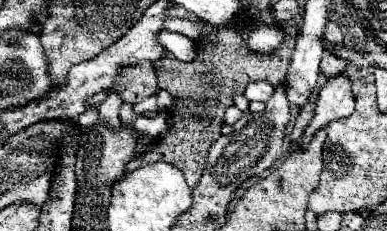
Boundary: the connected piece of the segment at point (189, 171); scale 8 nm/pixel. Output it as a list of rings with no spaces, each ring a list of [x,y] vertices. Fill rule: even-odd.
[[[296,22],[278,24],[288,36],[280,50],[274,54],[256,54],[252,52],[242,36],[234,28],[216,28],[218,32],[218,44],[200,44],[196,58],[192,62],[178,62],[174,56],[166,56],[166,60],[156,60],[154,70],[158,78],[158,88],[166,90],[174,102],[170,106],[168,116],[168,132],[162,134],[158,140],[152,142],[152,148],[144,154],[138,154],[130,160],[126,166],[126,174],[140,168],[142,164],[152,162],[168,162],[178,166],[178,170],[184,174],[190,188],[194,188],[204,172],[206,158],[210,144],[218,140],[220,128],[224,124],[224,112],[228,106],[234,104],[234,96],[242,94],[250,82],[266,80],[274,86],[282,84],[286,78],[286,68],[290,64],[290,56],[294,52],[294,42],[298,36]]]

